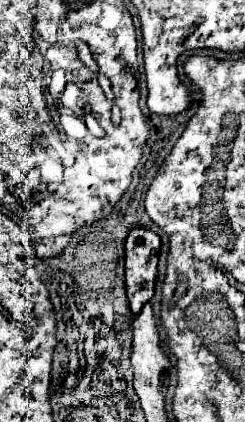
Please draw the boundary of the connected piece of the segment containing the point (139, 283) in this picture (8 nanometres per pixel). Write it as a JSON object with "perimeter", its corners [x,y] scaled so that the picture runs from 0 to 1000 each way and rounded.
{"perimeter":[[[551,536],[510,564],[510,687],[543,744],[624,701],[649,588],[657,569],[608,540]]]}

